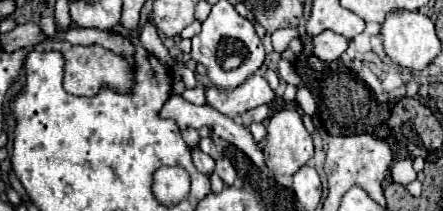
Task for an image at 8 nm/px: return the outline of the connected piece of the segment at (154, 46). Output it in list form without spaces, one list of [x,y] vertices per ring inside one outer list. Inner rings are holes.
[[[146,20],[146,22],[142,24],[140,42],[142,42],[142,46],[144,46],[148,52],[156,54],[156,58],[160,58],[166,66],[172,66],[174,60],[172,60],[170,52],[166,50],[166,46],[162,44],[162,40],[160,40],[160,36],[158,36],[158,32],[156,32],[156,28],[154,28],[154,24],[152,24],[150,20]]]

